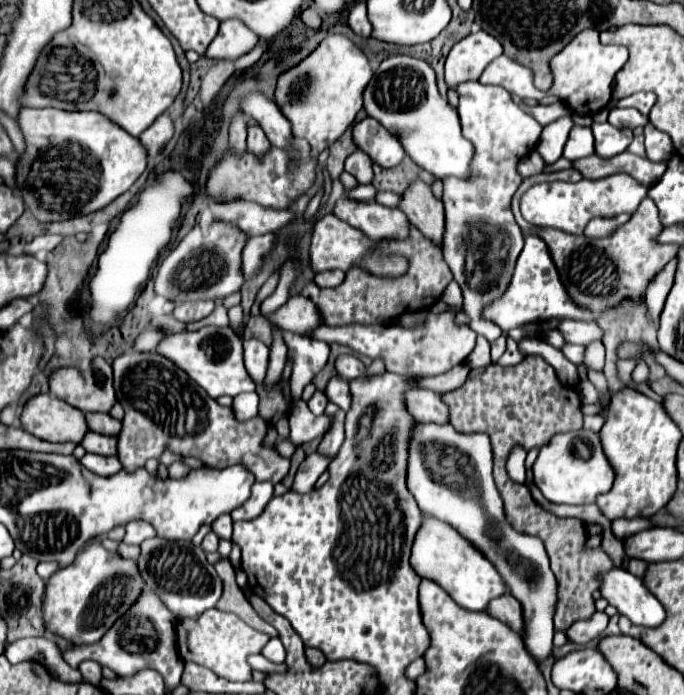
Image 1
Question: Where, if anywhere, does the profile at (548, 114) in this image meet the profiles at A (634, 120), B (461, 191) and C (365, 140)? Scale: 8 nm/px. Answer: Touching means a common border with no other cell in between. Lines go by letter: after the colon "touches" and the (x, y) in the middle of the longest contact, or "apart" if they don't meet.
A: apart
B: touches (533, 116)
C: apart

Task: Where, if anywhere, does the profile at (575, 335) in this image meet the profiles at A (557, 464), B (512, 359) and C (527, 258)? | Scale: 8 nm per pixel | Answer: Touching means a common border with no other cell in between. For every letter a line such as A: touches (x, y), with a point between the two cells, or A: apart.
A: apart
B: apart
C: touches (579, 319)

